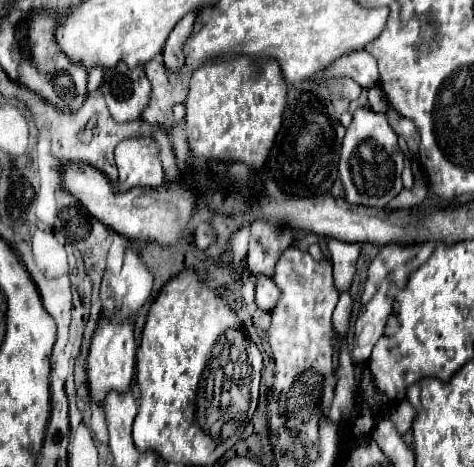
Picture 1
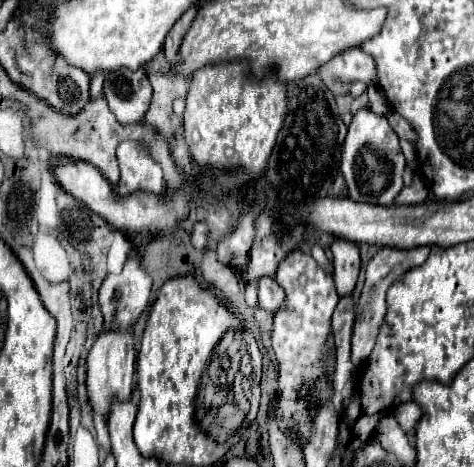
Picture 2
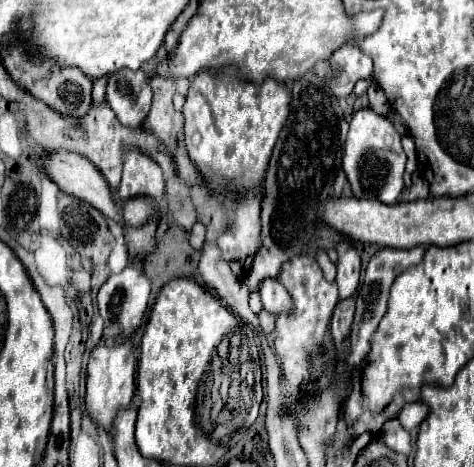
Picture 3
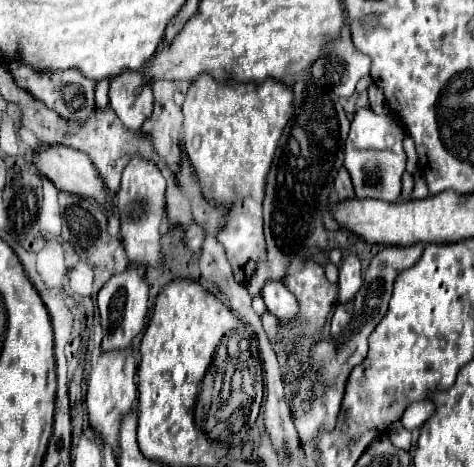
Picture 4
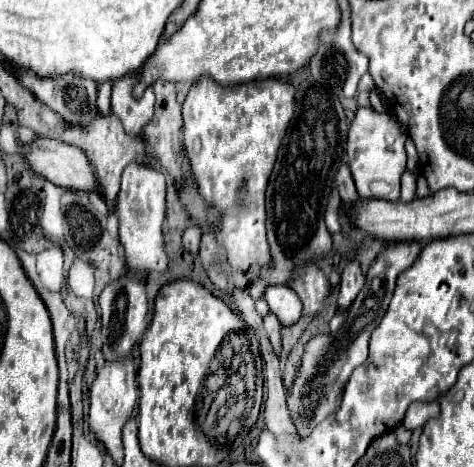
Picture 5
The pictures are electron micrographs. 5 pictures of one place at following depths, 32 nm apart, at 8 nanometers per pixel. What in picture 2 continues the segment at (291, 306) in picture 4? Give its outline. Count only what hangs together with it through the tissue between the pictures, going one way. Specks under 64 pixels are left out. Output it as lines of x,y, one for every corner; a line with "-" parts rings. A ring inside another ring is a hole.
260,278
258,280
258,304
260,308
268,310
268,312
276,312
276,308
280,308
284,300
284,290
278,288
274,278

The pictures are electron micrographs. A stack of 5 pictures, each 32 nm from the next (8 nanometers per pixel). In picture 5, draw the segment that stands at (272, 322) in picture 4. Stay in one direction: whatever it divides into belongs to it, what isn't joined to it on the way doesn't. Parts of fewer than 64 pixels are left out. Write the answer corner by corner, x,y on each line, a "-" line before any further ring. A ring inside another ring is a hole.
268,314
266,318
264,318
264,330
266,330
266,334
270,336
270,342
272,342
272,346
276,348
276,352
280,354
280,328
282,328
282,324
276,320
276,316
272,316
272,314

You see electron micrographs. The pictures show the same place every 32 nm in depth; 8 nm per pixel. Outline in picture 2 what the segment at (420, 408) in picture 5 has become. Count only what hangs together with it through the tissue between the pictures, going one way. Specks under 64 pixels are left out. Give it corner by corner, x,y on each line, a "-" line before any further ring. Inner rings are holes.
404,402
400,404
400,408
396,408
392,412
392,416
396,418
396,422
400,424
400,428
404,432
410,432
416,424
416,420
420,418
420,408
416,408
416,404
410,404
410,402

